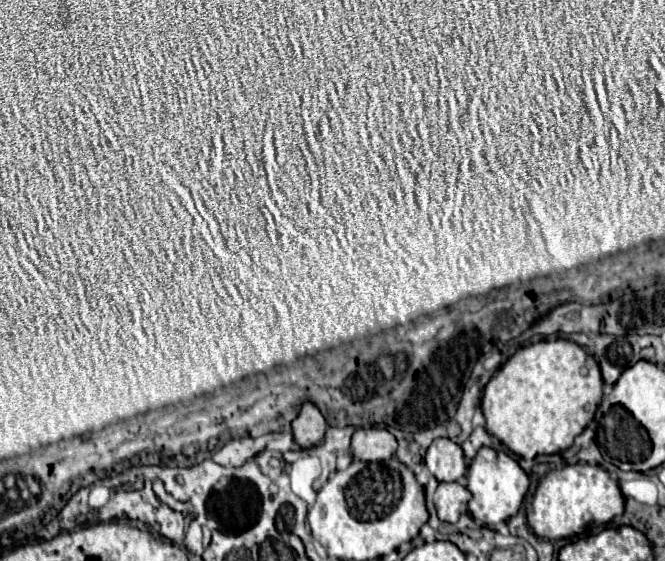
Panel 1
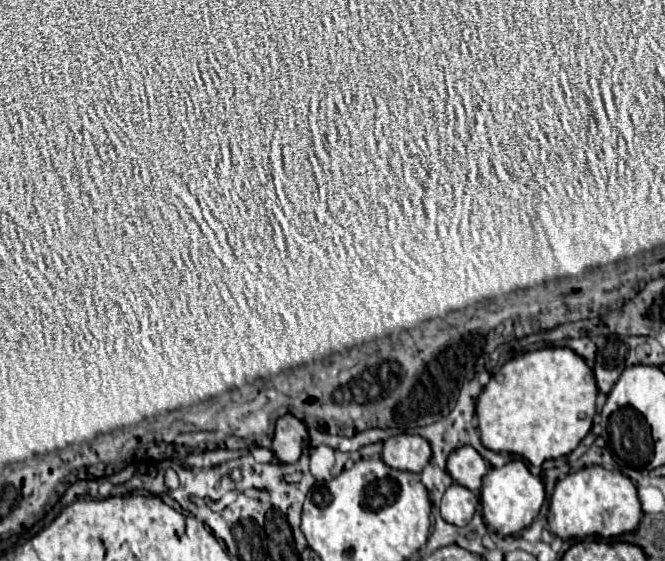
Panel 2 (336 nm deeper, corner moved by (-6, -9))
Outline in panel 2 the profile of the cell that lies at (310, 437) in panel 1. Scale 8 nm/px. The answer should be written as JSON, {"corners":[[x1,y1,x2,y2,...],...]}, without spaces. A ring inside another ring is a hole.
{"corners":[[288,413,276,421,272,451,280,463,296,463,308,445,308,429,298,417]]}

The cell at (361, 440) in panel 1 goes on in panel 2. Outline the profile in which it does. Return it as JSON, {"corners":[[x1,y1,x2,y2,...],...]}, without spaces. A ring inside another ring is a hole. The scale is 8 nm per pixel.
{"corners":[[396,435,384,441,382,447,382,461,400,471,420,473,422,467,428,463,432,451,428,441,418,435]]}

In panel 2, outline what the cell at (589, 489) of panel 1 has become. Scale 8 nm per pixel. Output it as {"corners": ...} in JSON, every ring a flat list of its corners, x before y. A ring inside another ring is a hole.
{"corners":[[594,465,570,473,556,483,554,493,550,497,548,529,560,539,574,539,588,535,616,537,634,531,640,523,640,515,642,509,632,481,626,479,620,471,608,471,600,465]]}

